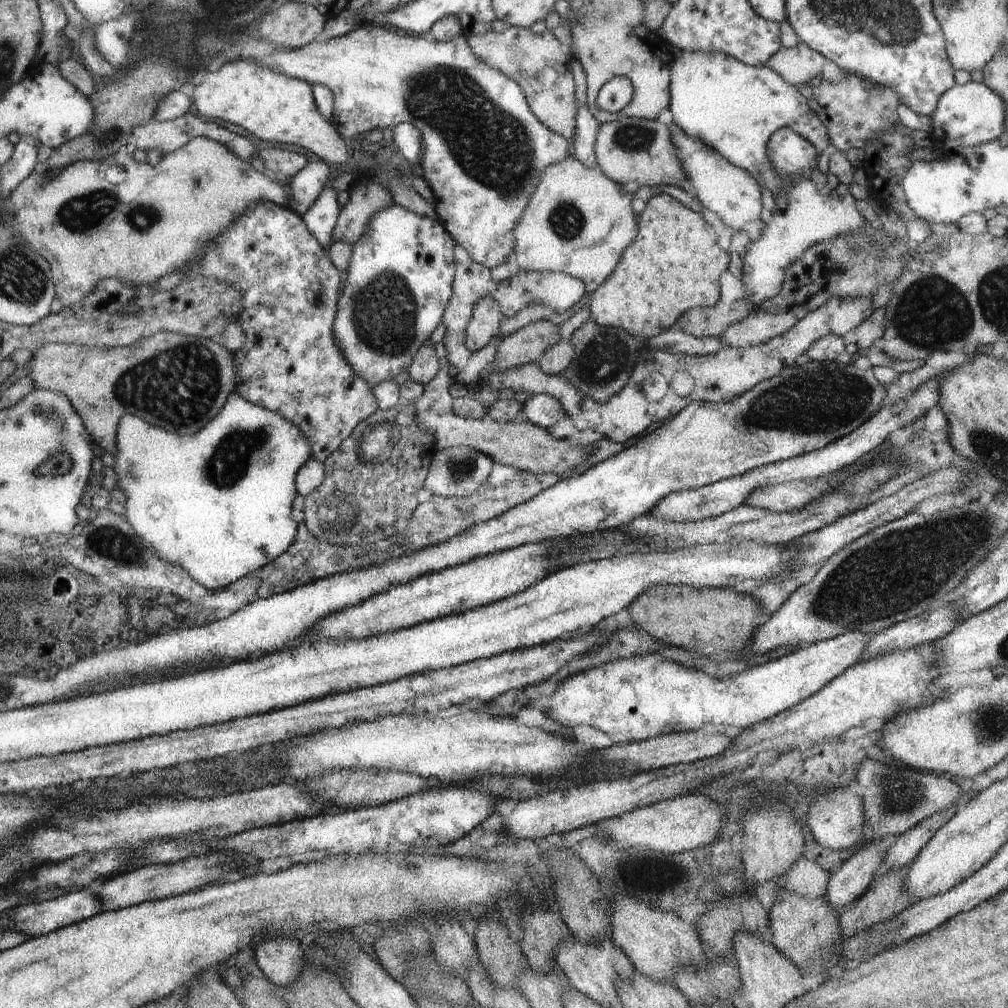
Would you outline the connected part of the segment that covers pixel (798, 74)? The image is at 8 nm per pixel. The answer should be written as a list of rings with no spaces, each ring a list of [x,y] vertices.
[[[800,43],[796,48],[780,47],[764,67],[768,67],[780,74],[788,84],[812,87],[819,80],[822,66],[827,58],[819,52]]]

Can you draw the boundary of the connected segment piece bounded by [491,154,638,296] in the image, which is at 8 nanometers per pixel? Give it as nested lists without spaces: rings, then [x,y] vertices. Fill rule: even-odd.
[[[573,154],[560,164],[548,166],[514,226],[514,252],[506,258],[504,264],[491,268],[491,277],[500,283],[502,280],[510,280],[518,272],[560,272],[581,280],[586,296],[591,295],[614,272],[622,252],[638,234],[638,215],[634,214],[631,204],[634,197],[624,194],[620,187],[621,184],[612,182],[599,166],[586,168]]]

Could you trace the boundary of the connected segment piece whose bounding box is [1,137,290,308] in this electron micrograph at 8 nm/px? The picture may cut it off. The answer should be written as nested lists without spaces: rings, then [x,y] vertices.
[[[206,137],[192,138],[188,144],[184,144],[182,148],[178,148],[176,152],[172,154],[166,154],[164,158],[161,158],[160,162],[156,166],[150,166],[150,164],[140,164],[132,156],[125,154],[123,151],[112,156],[108,156],[102,160],[84,160],[75,162],[63,168],[60,174],[52,176],[50,180],[46,180],[50,176],[50,172],[46,171],[42,167],[32,172],[28,178],[25,178],[18,186],[8,194],[8,198],[4,200],[4,208],[1,210],[6,211],[4,220],[8,216],[14,218],[14,230],[18,234],[22,234],[22,240],[26,241],[26,244],[38,252],[40,256],[43,256],[50,265],[51,273],[53,274],[53,281],[55,286],[55,294],[58,300],[62,302],[64,307],[74,306],[78,304],[82,298],[88,296],[90,292],[94,292],[94,286],[104,280],[104,278],[118,278],[122,280],[126,286],[142,286],[142,284],[154,284],[158,282],[162,276],[168,276],[172,269],[182,272],[188,272],[194,262],[200,260],[200,252],[216,239],[218,234],[226,232],[226,228],[230,226],[230,222],[234,222],[236,218],[240,218],[250,206],[254,207],[256,202],[272,202],[272,204],[278,204],[280,206],[289,206],[290,193],[287,186],[281,184],[278,180],[273,178],[269,174],[263,174],[254,169],[250,162],[244,162],[240,160],[238,156],[234,156],[226,146],[218,144],[218,142],[212,142]]]

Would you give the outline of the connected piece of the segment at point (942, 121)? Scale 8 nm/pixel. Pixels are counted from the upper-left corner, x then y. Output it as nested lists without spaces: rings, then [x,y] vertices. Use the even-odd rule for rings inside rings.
[[[970,81],[966,85],[954,85],[938,100],[935,113],[931,116],[932,139],[935,145],[945,147],[971,147],[1001,139],[1006,124],[1006,104],[984,83]]]

